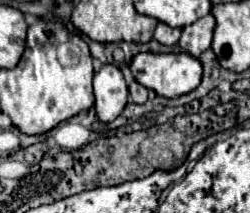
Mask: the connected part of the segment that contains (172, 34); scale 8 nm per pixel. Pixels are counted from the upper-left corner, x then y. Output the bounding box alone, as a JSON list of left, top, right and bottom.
[153,23,181,45]

